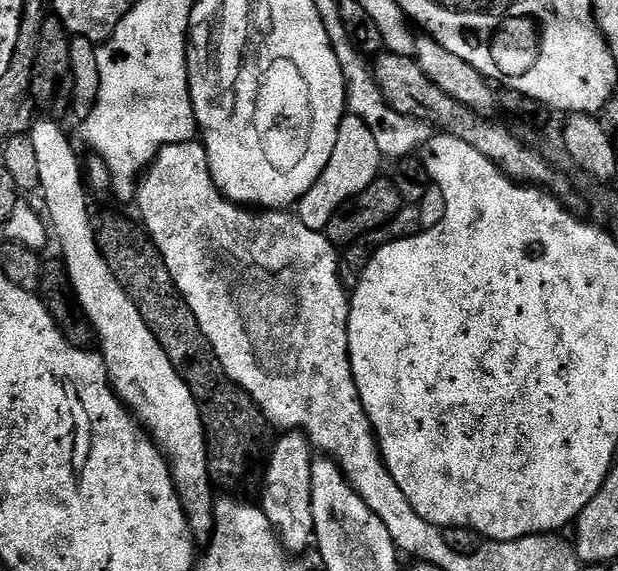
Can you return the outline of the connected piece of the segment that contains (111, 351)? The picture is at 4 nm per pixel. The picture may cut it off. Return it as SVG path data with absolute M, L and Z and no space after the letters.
M39 117L39 120L29 128L29 134L33 141L33 150L37 153L37 166L41 173L39 186L41 196L43 195L42 210L53 232L54 242L55 239L59 242L58 254L62 258L64 267L67 268L67 276L71 282L71 289L75 293L75 301L95 331L97 347L103 356L103 364L107 367L107 379L115 390L115 396L135 416L136 423L154 439L156 447L171 464L175 492L179 494L179 500L183 503L183 511L187 514L192 532L196 536L210 536L215 529L217 499L216 496L211 496L213 480L211 468L207 462L207 431L203 427L204 412L201 410L201 404L196 399L191 384L179 376L173 361L169 361L165 349L161 349L157 337L153 337L134 301L113 277L109 265L99 252L99 245L95 240L96 224L93 222L93 215L91 219L90 213L87 212L89 191L85 186L85 171L81 166L81 159L75 156L75 147L71 144L70 137L55 123L58 122L54 118Z

